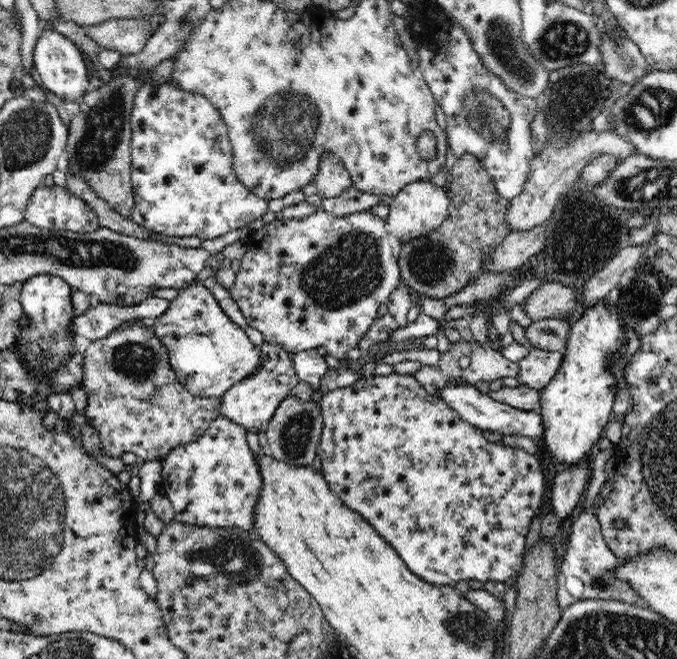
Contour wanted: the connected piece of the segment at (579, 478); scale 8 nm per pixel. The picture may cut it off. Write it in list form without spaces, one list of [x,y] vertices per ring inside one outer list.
[[[587,462],[568,465],[554,478],[551,496],[552,512],[560,518],[561,522],[572,514],[572,510],[580,502],[580,495],[587,488],[588,470],[590,464]]]

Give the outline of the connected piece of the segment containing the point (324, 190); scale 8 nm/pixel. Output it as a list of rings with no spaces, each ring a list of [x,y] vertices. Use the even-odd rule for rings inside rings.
[[[326,151],[320,159],[318,172],[315,174],[318,195],[322,199],[336,198],[344,190],[352,188],[352,178],[346,171],[342,160],[332,153]]]

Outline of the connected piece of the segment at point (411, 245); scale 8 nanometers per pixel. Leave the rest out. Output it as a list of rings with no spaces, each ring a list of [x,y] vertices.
[[[464,153],[457,158],[451,170],[450,214],[446,221],[438,228],[431,230],[430,235],[426,235],[425,238],[413,239],[401,244],[397,259],[401,282],[409,286],[412,291],[416,290],[423,296],[435,299],[448,298],[460,292],[462,288],[471,284],[472,280],[482,275],[484,273],[482,262],[502,244],[511,231],[508,225],[500,225],[504,222],[510,200],[498,195],[492,178],[485,173],[480,161],[472,154]]]

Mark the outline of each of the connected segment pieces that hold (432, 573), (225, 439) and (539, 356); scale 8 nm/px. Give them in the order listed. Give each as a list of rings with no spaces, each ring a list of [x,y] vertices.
[[[395,372],[385,376],[372,375],[368,379],[358,379],[352,386],[336,388],[326,394],[317,396],[322,409],[322,436],[317,446],[317,456],[322,462],[321,473],[336,496],[340,497],[346,506],[362,515],[380,536],[387,540],[392,548],[402,557],[407,567],[435,586],[455,586],[458,582],[478,580],[478,582],[511,583],[521,570],[526,535],[534,516],[540,511],[542,496],[544,496],[544,474],[539,460],[521,448],[512,448],[499,442],[489,442],[484,439],[484,433],[479,428],[468,424],[456,411],[452,410],[437,395],[428,394],[414,375]]]
[[[222,417],[215,418],[198,440],[174,448],[162,458],[159,490],[172,503],[173,521],[195,526],[238,528],[253,533],[255,504],[262,488],[259,464],[246,441],[247,430]]]
[[[534,348],[518,362],[520,384],[536,390],[543,389],[554,378],[563,359],[562,352],[548,352]]]

